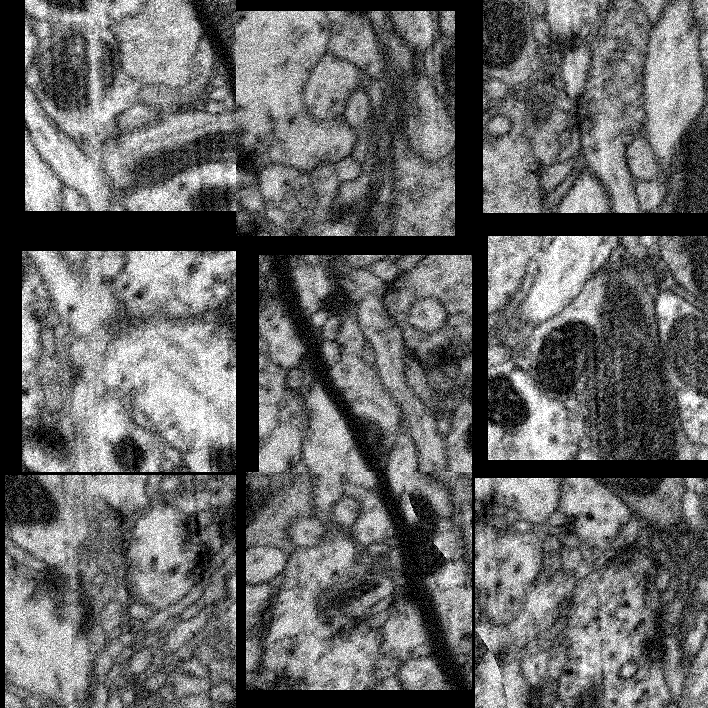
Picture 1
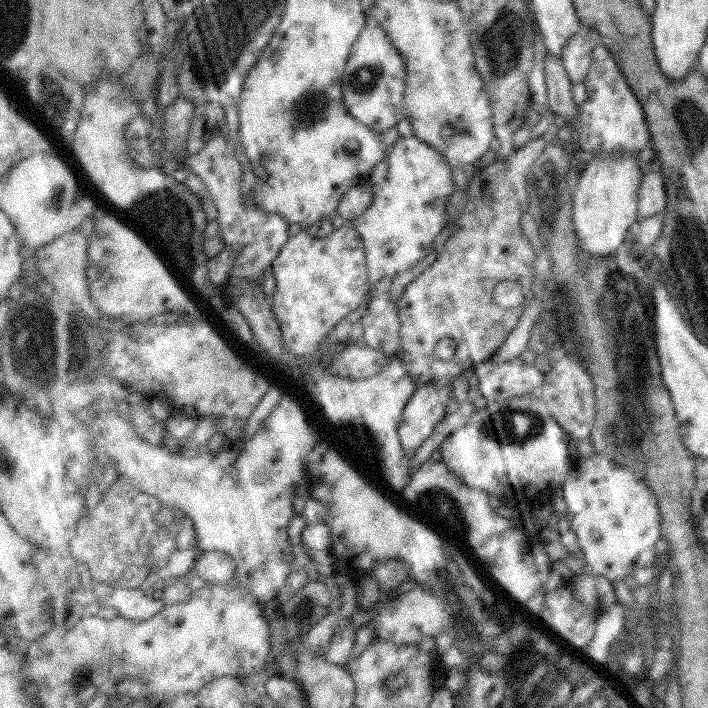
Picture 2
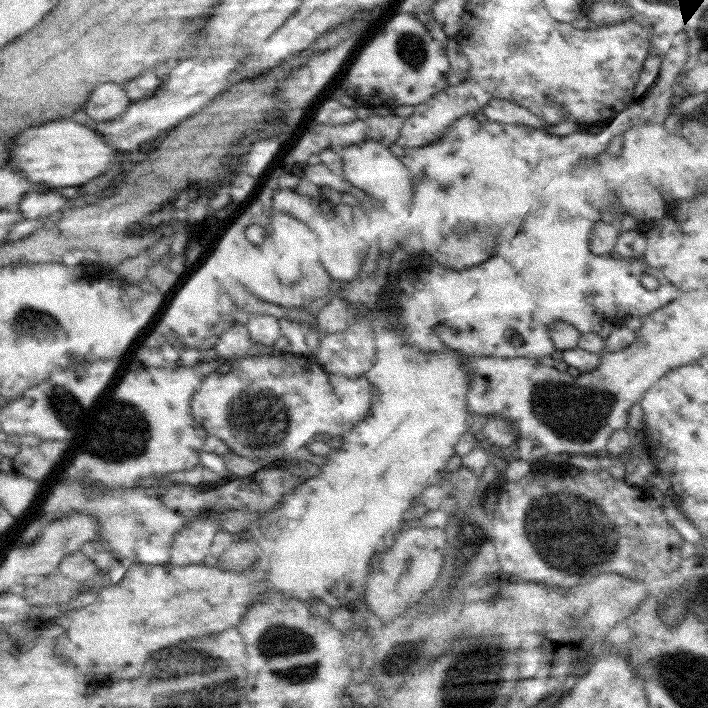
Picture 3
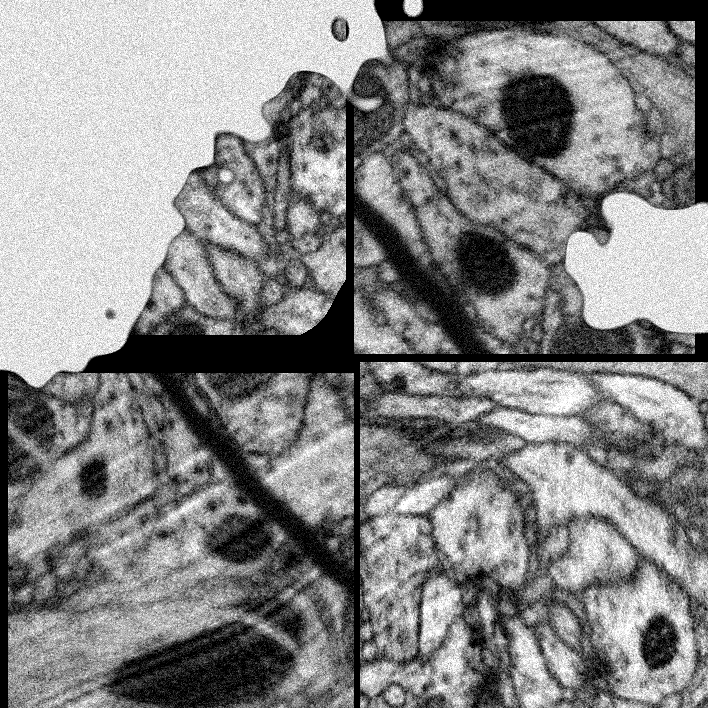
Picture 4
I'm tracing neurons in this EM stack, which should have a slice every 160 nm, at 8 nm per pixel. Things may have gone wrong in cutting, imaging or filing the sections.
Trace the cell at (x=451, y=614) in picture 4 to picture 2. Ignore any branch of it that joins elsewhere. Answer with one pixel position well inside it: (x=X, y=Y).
(x=429, y=405)

